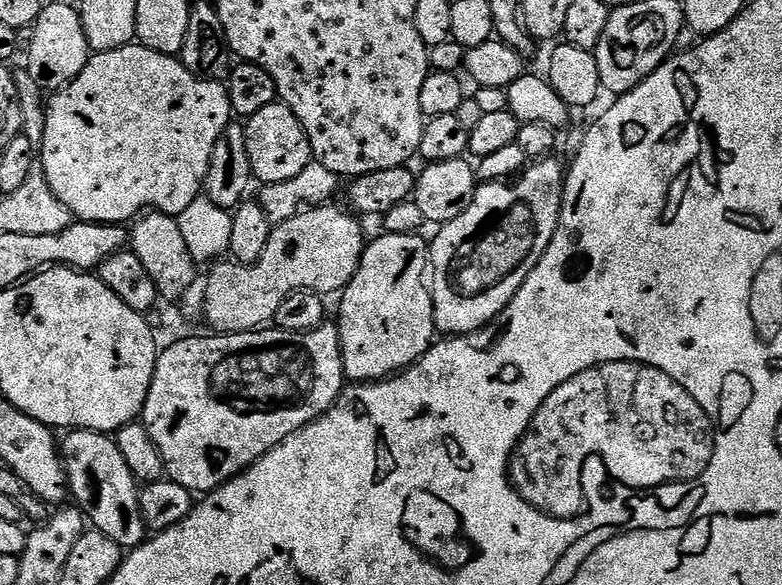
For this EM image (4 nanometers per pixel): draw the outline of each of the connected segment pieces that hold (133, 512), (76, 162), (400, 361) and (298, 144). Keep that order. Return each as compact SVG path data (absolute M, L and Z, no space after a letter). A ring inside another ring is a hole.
M78 428L67 433L60 444L60 455L64 462L66 488L76 495L75 503L86 507L86 516L91 527L97 532L106 534L110 542L118 542L118 546L131 550L143 544L149 535L148 524L142 516L140 505L141 485L136 475L126 466L126 458L122 458L122 450L118 450L115 439L103 432L91 432Z
M139 42L127 44L125 48L118 50L89 55L88 65L82 70L82 74L78 74L78 78L71 80L65 88L59 89L53 96L56 97L53 100L51 97L47 101L44 113L46 126L44 137L40 141L40 164L48 179L48 184L58 199L72 211L77 221L85 224L124 226L149 210L164 212L168 216L179 216L182 210L186 210L186 206L190 206L190 202L194 202L204 192L204 180L208 177L214 146L218 138L222 138L226 126L234 120L228 90L221 81L203 80L200 76L194 75L177 57L158 54L154 50L143 48Z
M415 232L380 234L365 247L354 278L343 288L338 327L344 375L349 381L387 380L418 363L437 339L432 290L426 279L430 244L422 237Z
M282 102L265 106L263 110L258 110L258 114L247 117L244 133L252 174L261 185L282 183L296 178L313 161L312 147L306 138L306 130L302 130L302 122L298 122L298 118L294 118L294 110L290 110L290 106Z

